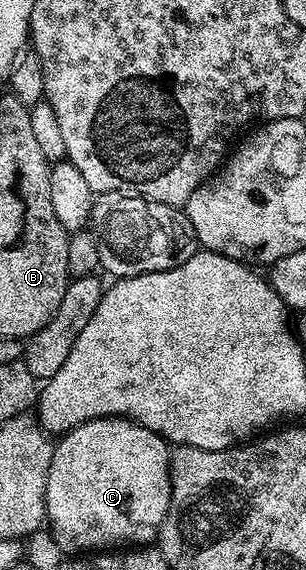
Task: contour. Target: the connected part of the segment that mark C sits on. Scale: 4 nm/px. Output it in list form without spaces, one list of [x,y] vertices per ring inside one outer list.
[[[118,417],[115,419],[96,419],[87,421],[75,429],[64,432],[56,440],[51,469],[47,473],[47,489],[45,490],[45,517],[48,530],[53,532],[55,541],[63,553],[101,553],[106,549],[125,549],[130,545],[149,545],[158,538],[163,521],[167,517],[167,509],[171,505],[171,477],[169,476],[170,444],[162,435],[156,435],[151,429],[139,425],[132,419]]]

